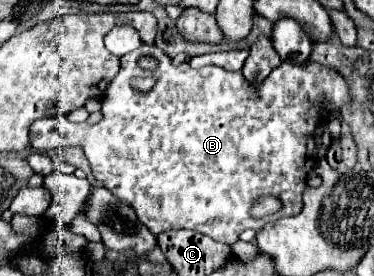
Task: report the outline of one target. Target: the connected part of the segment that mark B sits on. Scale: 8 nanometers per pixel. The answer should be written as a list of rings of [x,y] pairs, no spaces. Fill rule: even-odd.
[[[142,42],[140,48],[122,56],[120,74],[108,84],[106,96],[102,100],[100,122],[94,126],[88,125],[88,130],[78,132],[76,144],[84,148],[94,178],[102,180],[118,200],[130,204],[140,222],[148,226],[156,236],[166,230],[188,228],[206,234],[216,242],[232,246],[246,228],[260,230],[268,222],[274,222],[282,216],[294,216],[302,210],[302,192],[304,188],[308,188],[308,138],[328,116],[324,114],[328,112],[328,104],[342,108],[350,102],[352,96],[344,76],[316,62],[308,62],[306,66],[282,62],[256,90],[240,70],[228,72],[226,68],[216,66],[192,70],[188,62],[174,66],[172,58],[164,50]],[[140,56],[156,58],[160,62],[158,70],[142,70],[138,66]],[[136,70],[142,70],[144,78],[156,78],[152,90],[140,92],[132,88],[130,80],[138,74]],[[268,194],[278,196],[284,202],[282,210],[254,220],[250,216],[252,206],[258,202],[258,198]]]

